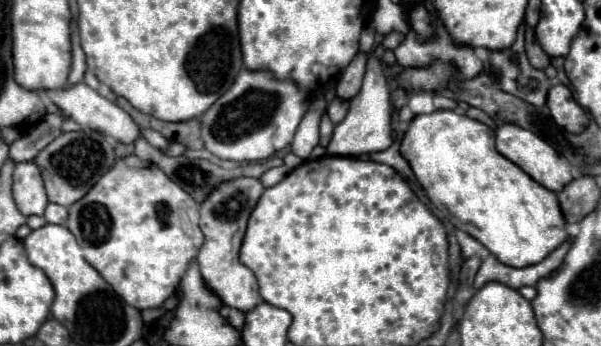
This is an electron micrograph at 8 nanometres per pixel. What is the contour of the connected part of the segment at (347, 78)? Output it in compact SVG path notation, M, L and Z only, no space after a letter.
M357 53L355 59L351 61L351 65L343 71L343 75L339 79L337 97L353 99L359 93L361 81L363 81L363 73L365 73L365 63L367 63L367 55L365 53Z

